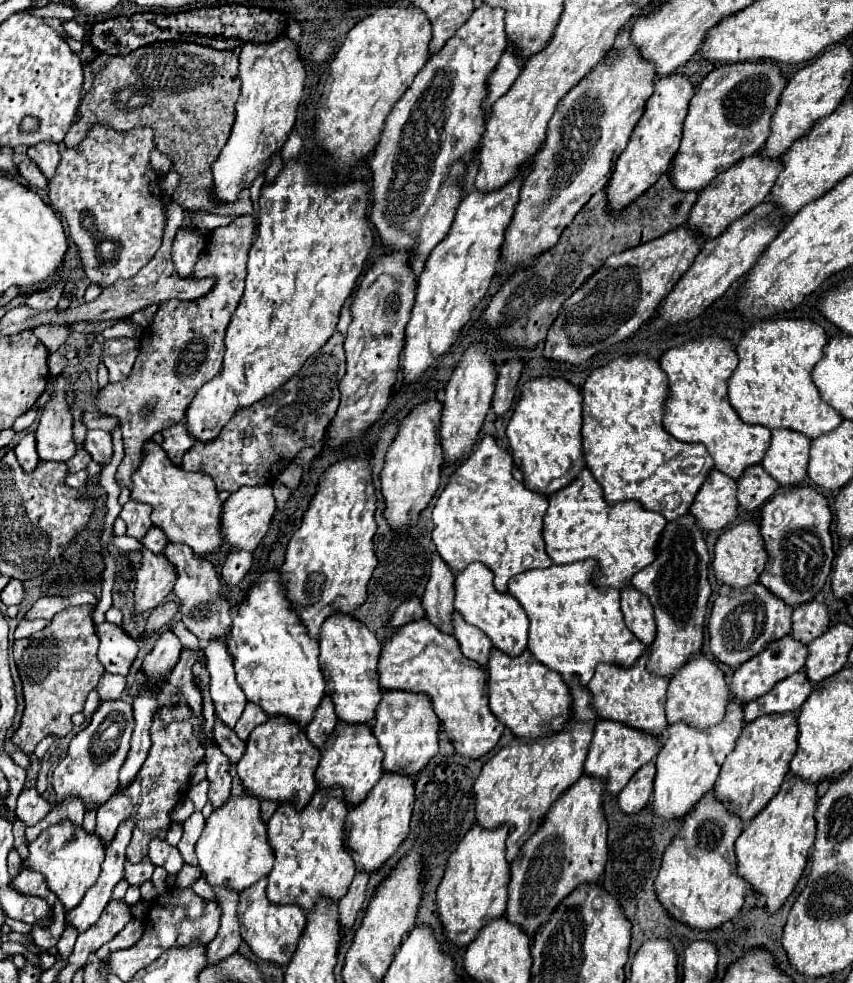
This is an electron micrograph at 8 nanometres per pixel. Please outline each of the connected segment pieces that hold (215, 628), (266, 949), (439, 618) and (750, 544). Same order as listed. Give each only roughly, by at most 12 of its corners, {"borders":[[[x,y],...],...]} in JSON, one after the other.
{"borders":[[[167,543],[181,621],[203,643],[225,637],[231,603],[215,565]],[[267,877],[239,895],[241,937],[287,965],[305,927],[299,905],[267,899]],[[435,551],[425,617],[451,633],[455,573]],[[743,521],[715,543],[713,571],[729,587],[767,563],[759,525]]]}

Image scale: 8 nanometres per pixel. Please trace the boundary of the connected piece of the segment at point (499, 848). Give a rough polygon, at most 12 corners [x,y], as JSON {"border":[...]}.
{"border":[[475,823],[447,859],[437,911],[455,947],[505,913],[509,825]]}

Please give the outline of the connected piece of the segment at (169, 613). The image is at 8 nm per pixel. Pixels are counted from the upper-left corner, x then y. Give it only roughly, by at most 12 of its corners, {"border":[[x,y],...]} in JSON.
{"border":[[161,603],[147,617],[143,637],[149,639],[173,623],[179,603]]}

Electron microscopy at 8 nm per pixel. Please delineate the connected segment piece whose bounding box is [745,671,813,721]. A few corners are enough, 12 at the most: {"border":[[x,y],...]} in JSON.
{"border":[[805,673],[749,703],[745,721],[767,713],[799,711],[811,691]]}

